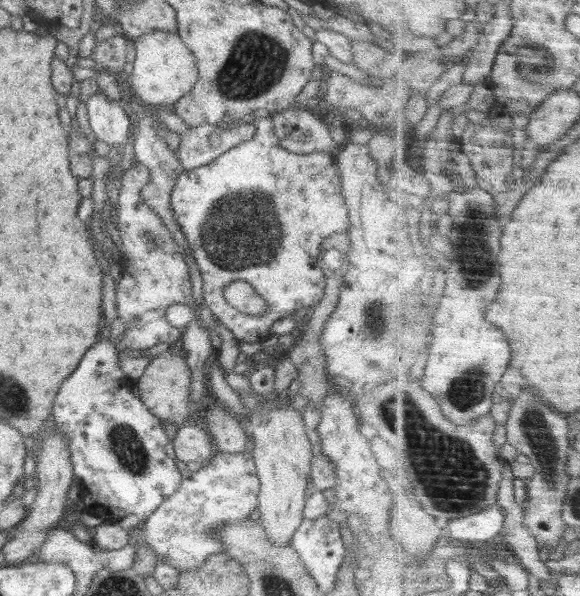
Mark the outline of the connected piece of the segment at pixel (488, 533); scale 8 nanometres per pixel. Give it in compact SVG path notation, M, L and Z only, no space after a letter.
M493 504L482 513L466 518L451 520L446 532L447 537L465 542L499 539L506 524L506 513L502 505Z

